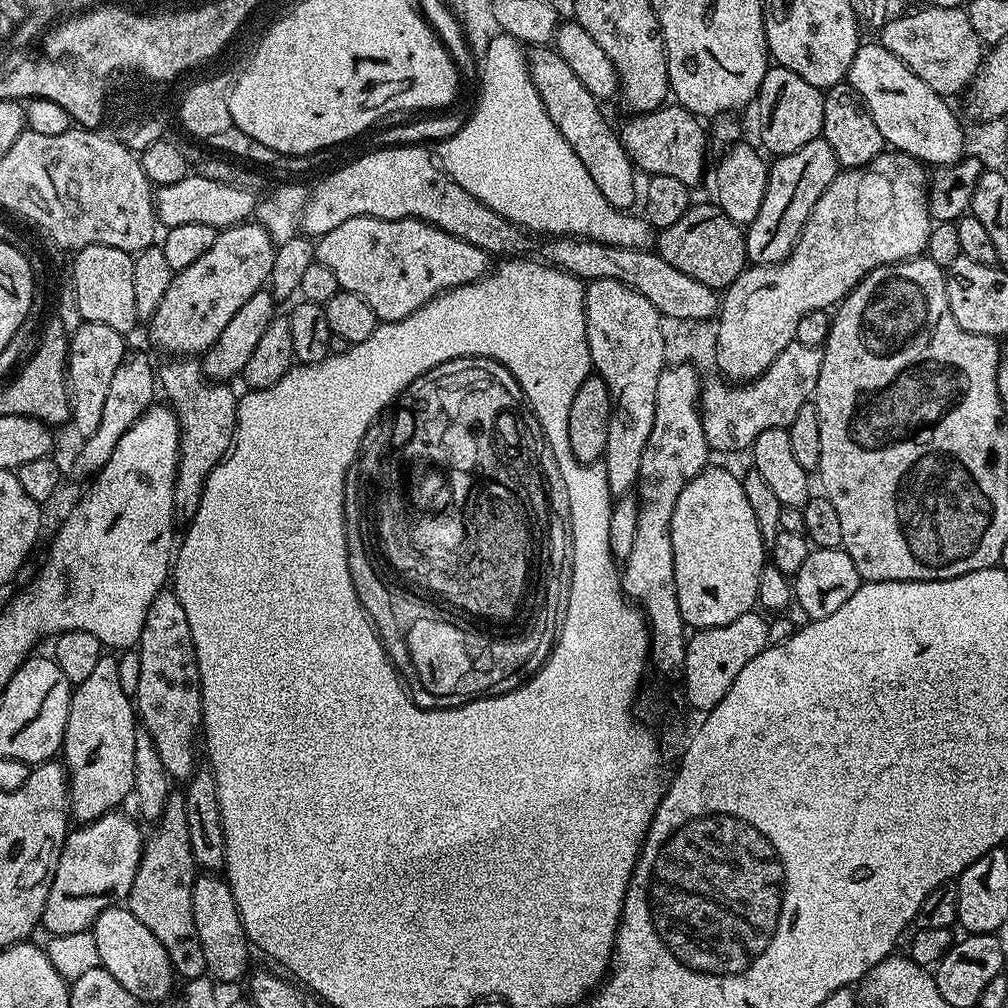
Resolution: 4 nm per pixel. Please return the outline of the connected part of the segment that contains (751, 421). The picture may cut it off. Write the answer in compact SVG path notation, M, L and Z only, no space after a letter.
M793 343L774 358L774 362L757 380L737 386L724 378L705 379L700 390L702 430L711 451L751 449L762 430L787 428L798 410L815 397L818 374L822 370L823 351L814 346Z

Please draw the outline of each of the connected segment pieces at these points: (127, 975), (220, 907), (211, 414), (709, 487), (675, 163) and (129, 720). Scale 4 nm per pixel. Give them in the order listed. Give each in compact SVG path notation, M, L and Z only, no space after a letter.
M113 906L102 910L98 914L95 924L91 929L94 942L98 946L100 967L105 968L110 975L118 978L134 998L138 998L145 1005L167 1001L173 995L172 980L174 973L172 963L158 938L134 918L134 914L126 906Z
M220 874L197 875L192 887L194 926L198 926L198 938L202 942L202 954L206 954L207 975L221 984L232 984L248 972L250 945L242 918L238 914L238 902L230 890L227 879Z
M168 358L164 365L158 368L158 388L161 393L169 396L170 407L180 423L180 461L176 467L174 482L174 514L177 521L187 522L194 518L198 510L198 502L202 502L202 490L206 486L206 478L218 466L220 461L232 451L232 442L236 434L237 393L228 389L224 382L209 382L203 371L202 364L196 358Z
M717 467L703 468L684 487L682 494L678 494L668 530L670 546L674 550L674 586L678 594L678 610L689 629L726 626L726 622L734 622L734 618L742 618L742 614L757 607L759 575L766 565L766 549L758 520L754 518L740 478Z
M668 102L653 112L632 114L627 118L629 120L618 128L620 145L641 173L678 178L678 182L689 186L695 186L703 178L704 159L708 156L708 136L700 125L703 124L701 117L687 112L675 102Z
M101 655L98 666L86 678L86 682L72 689L72 701L62 745L62 763L68 774L68 803L73 821L87 822L105 816L107 812L119 809L124 799L133 795L134 742L138 731L138 717L131 695L119 685L119 662L115 655Z

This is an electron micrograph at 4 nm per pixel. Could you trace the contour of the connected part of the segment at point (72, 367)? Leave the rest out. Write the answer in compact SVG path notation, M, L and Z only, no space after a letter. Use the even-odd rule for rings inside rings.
M80 322L77 325L76 332L74 328L68 342L68 391L72 402L70 424L76 427L80 438L87 438L98 430L106 393L114 369L118 362L122 362L126 345L125 337L118 330L110 330L110 326L102 326L98 322Z

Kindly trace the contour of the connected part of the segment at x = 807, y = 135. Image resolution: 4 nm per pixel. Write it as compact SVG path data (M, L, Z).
M779 66L769 67L768 73L762 78L760 94L754 101L755 108L756 116L760 119L759 143L763 151L773 157L794 154L794 150L802 150L806 142L821 139L824 131L824 92L810 86L806 78L798 78L794 70Z

